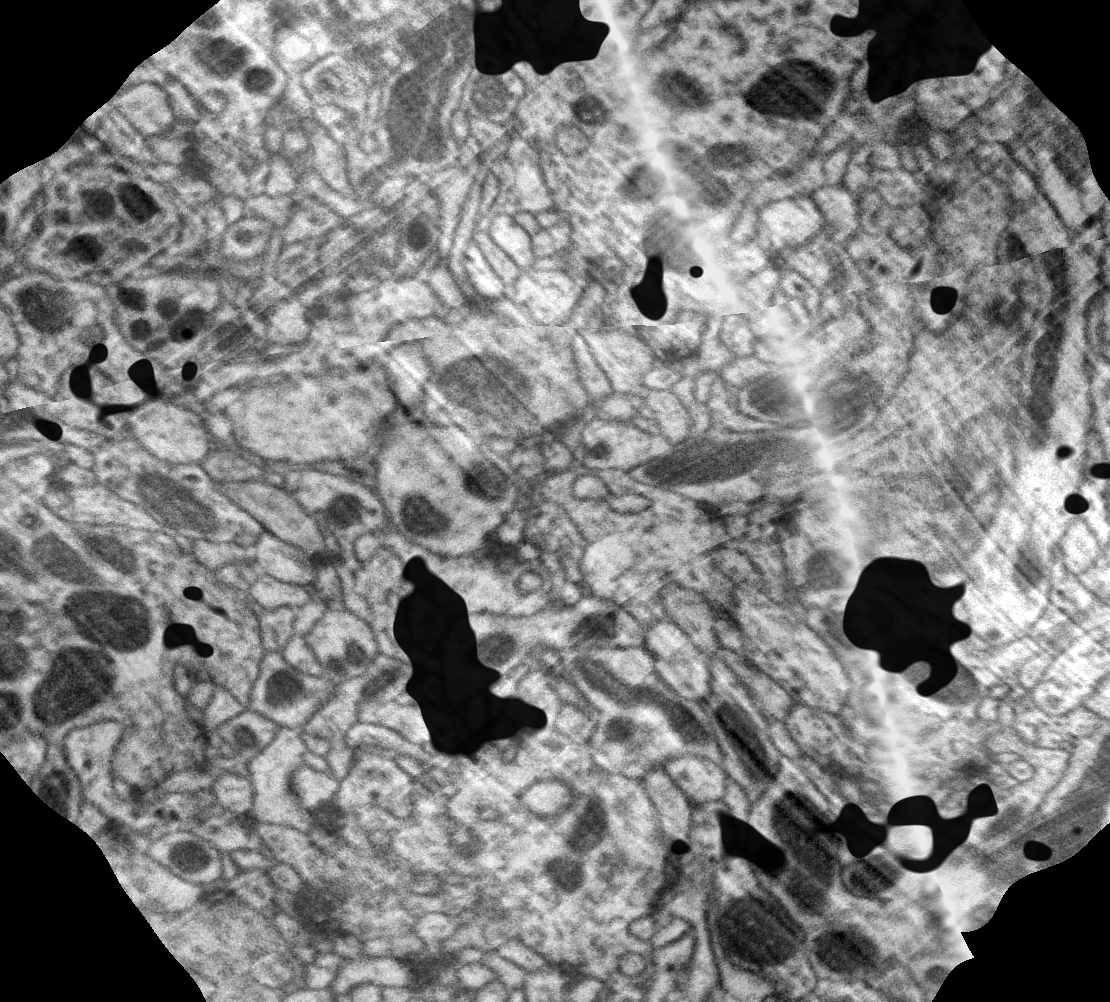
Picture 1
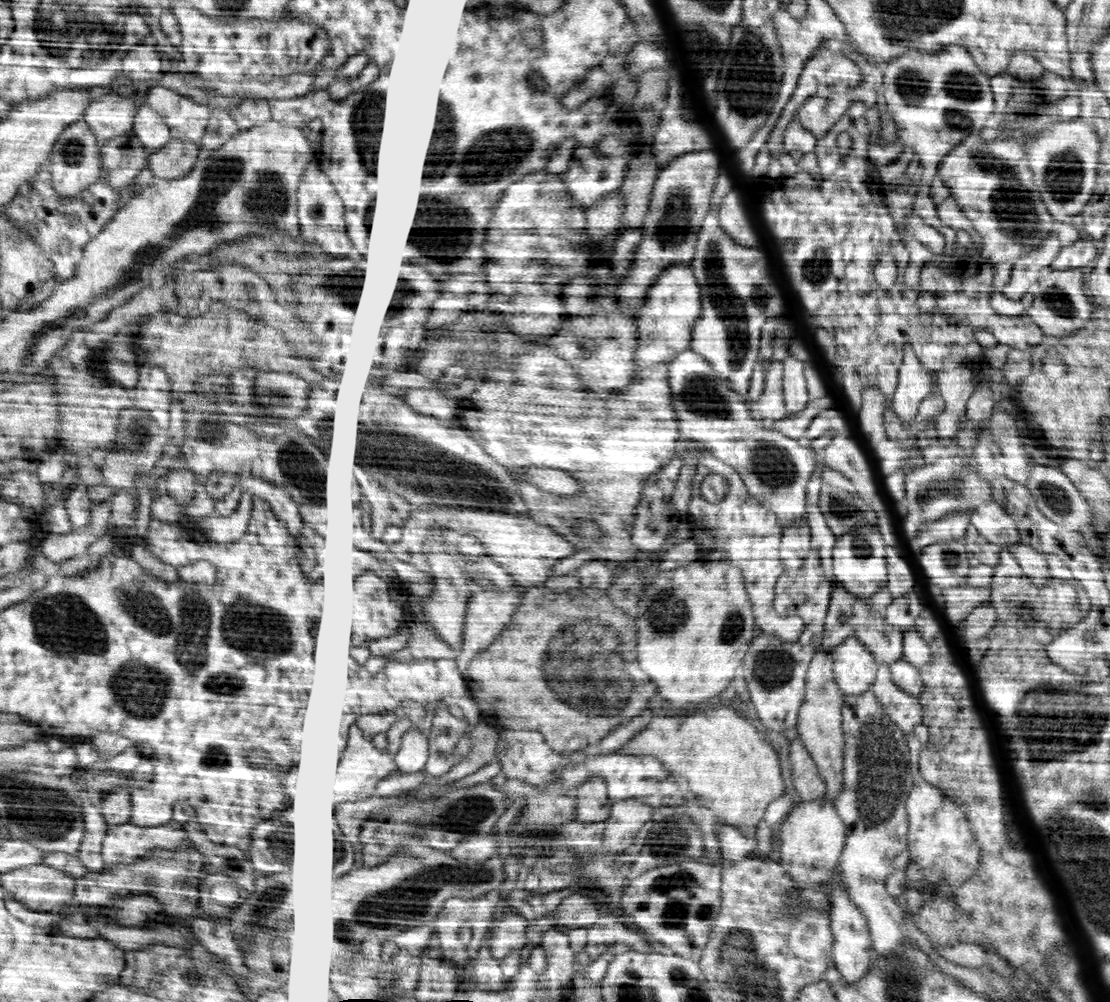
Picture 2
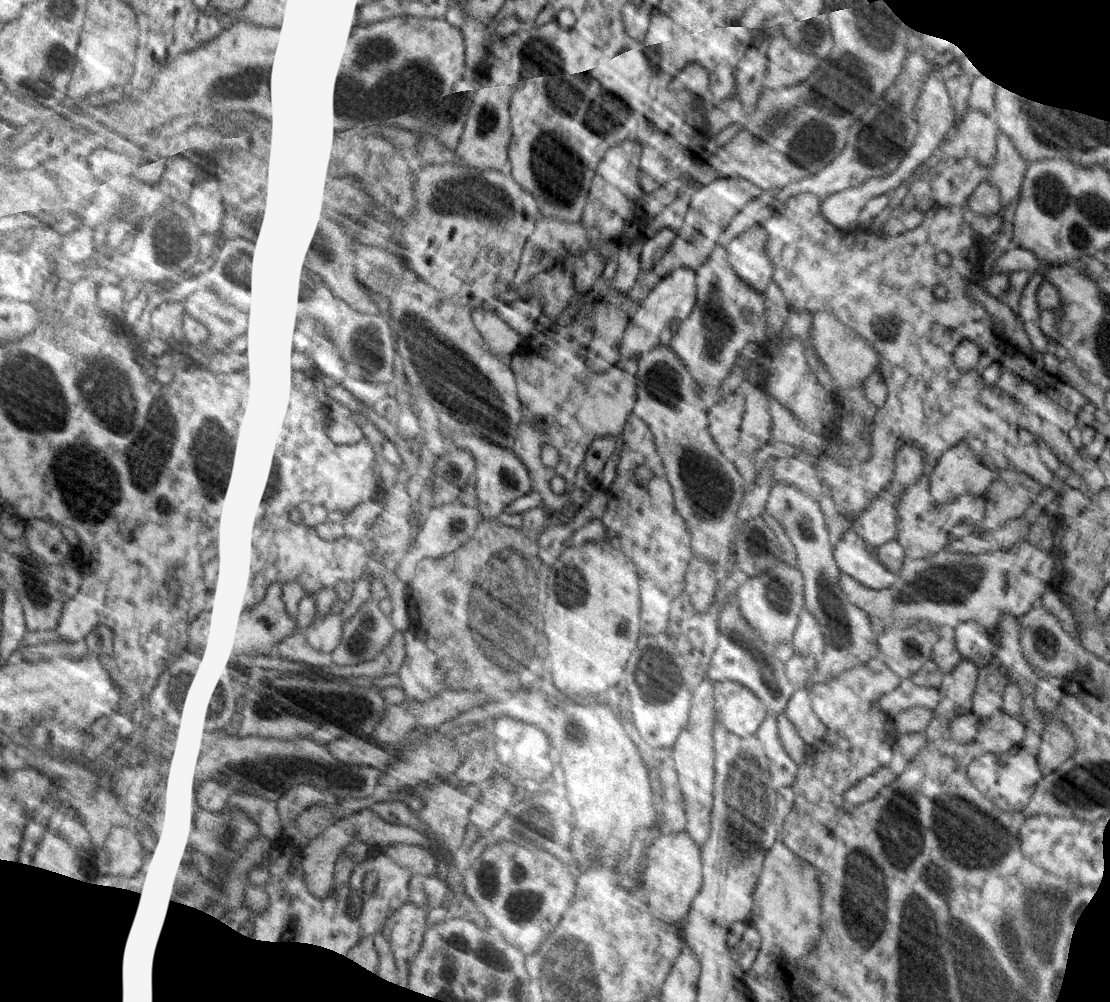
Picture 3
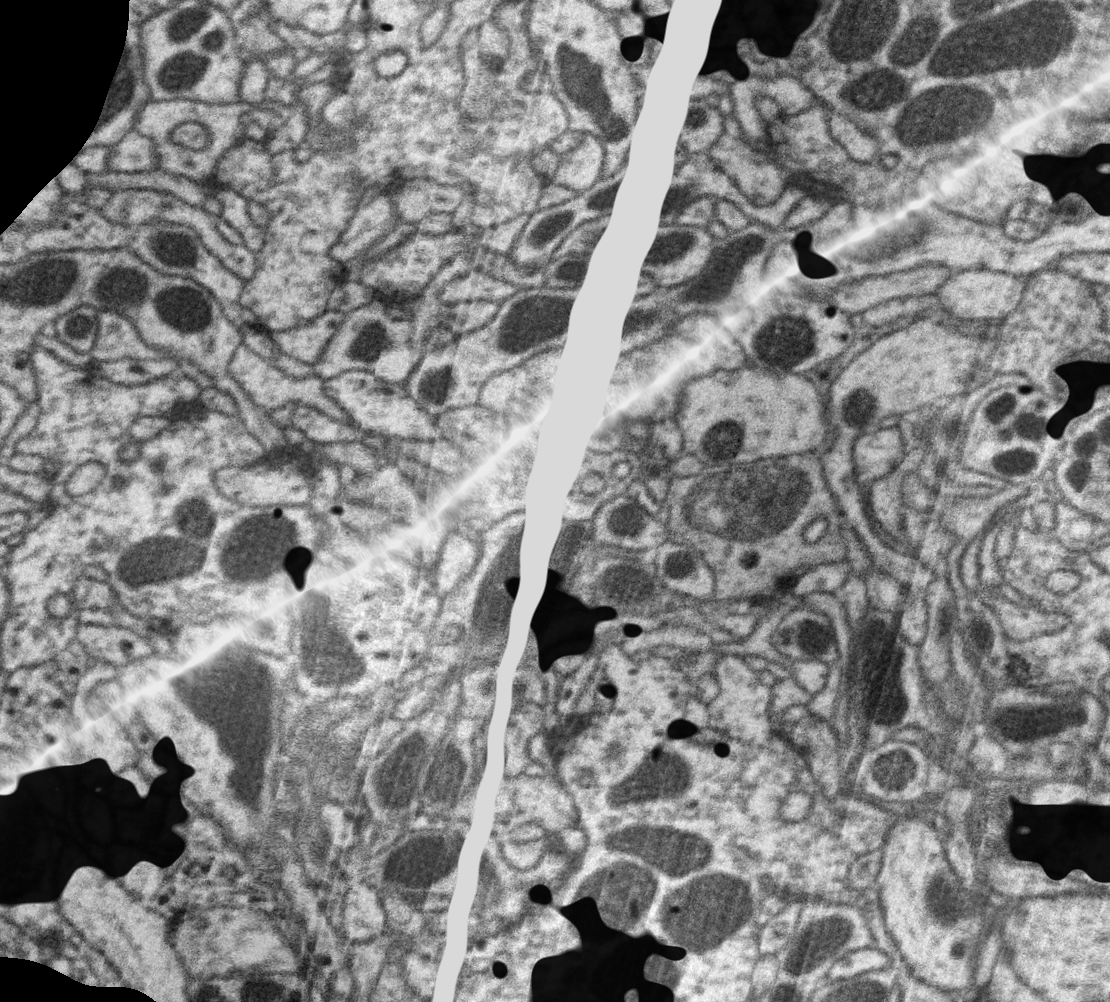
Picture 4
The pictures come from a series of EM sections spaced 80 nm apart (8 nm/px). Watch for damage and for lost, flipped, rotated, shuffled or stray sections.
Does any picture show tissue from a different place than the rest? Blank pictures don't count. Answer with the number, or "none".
none

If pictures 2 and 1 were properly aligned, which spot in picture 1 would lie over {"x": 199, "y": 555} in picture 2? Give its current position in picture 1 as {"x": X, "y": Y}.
{"x": 761, "y": 239}

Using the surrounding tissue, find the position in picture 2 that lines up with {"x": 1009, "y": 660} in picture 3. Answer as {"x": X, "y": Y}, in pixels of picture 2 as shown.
{"x": 1036, "y": 530}

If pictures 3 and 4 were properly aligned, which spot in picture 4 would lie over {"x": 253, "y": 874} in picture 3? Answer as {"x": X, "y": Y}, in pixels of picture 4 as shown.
{"x": 1056, "y": 690}

